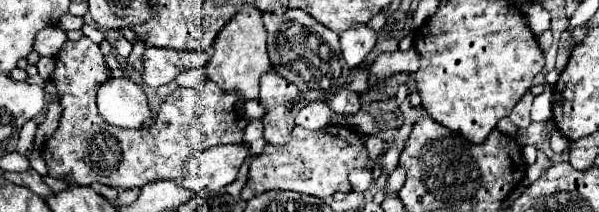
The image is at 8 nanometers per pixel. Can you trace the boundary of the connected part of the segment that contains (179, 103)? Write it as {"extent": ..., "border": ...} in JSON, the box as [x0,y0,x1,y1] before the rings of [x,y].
{"extent":[41,37,251,189],"border":[[[81,37],[79,41],[65,41],[61,51],[55,55],[55,69],[53,69],[53,83],[59,91],[59,103],[63,107],[59,127],[55,133],[45,141],[45,149],[41,151],[49,177],[55,179],[67,179],[77,185],[91,185],[91,183],[101,183],[109,185],[115,189],[131,189],[131,187],[143,187],[153,181],[161,179],[171,179],[171,181],[181,181],[185,177],[185,161],[193,157],[195,153],[203,153],[205,149],[211,149],[215,145],[225,145],[225,143],[243,143],[243,131],[249,125],[251,117],[245,113],[245,101],[233,93],[227,93],[219,89],[213,81],[207,81],[205,89],[185,89],[177,87],[167,100],[160,106],[155,123],[151,127],[143,129],[121,129],[107,125],[97,111],[95,103],[95,89],[97,83],[101,85],[103,81],[95,79],[95,65],[105,65],[105,59],[101,55],[101,49],[97,43],[93,43],[87,37]]]}

